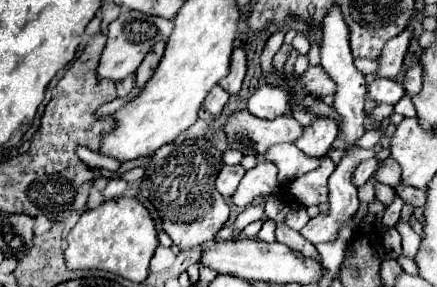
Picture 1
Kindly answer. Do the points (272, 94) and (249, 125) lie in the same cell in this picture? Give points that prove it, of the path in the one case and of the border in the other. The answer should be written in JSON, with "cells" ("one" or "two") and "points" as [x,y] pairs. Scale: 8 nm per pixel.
{"cells":"two","points":[[246,109],[248,109],[248,112],[250,112],[250,114],[253,114],[258,118],[266,120],[279,118],[280,116],[285,116],[288,113]]}

